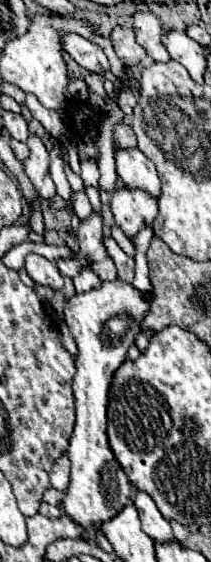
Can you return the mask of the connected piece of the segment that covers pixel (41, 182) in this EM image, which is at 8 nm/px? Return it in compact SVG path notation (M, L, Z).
M30 136L26 144L28 144L28 148L30 148L30 158L24 162L24 172L26 172L26 176L30 178L36 194L38 194L40 198L50 200L50 198L56 194L54 182L52 182L52 178L50 178L50 170L48 170L50 156L48 156L44 144L40 142L40 138Z

